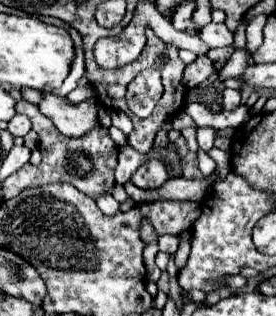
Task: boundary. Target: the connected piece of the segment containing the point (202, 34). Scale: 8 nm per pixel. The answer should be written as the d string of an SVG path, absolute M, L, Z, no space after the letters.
M209 23L199 31L199 39L207 47L225 47L233 43L233 33L225 27L225 23Z

